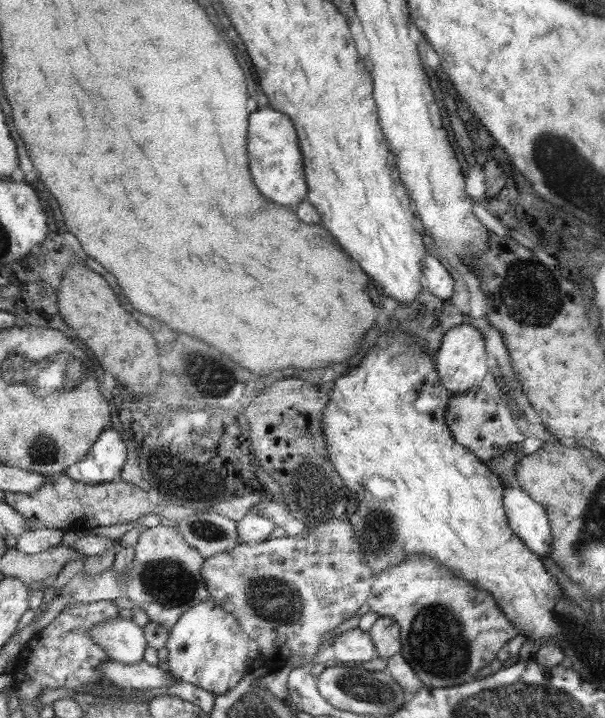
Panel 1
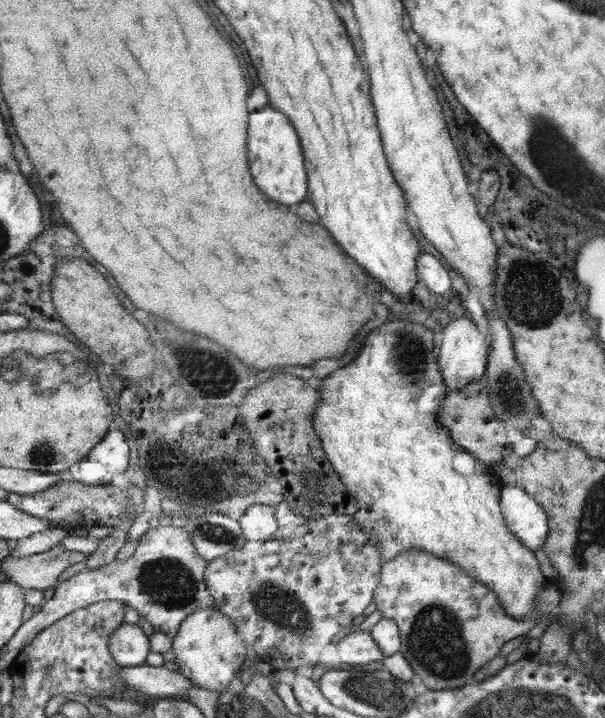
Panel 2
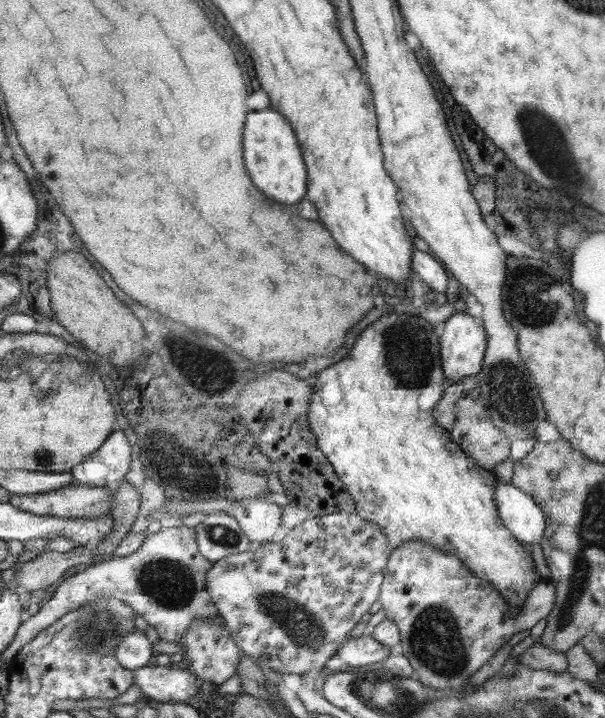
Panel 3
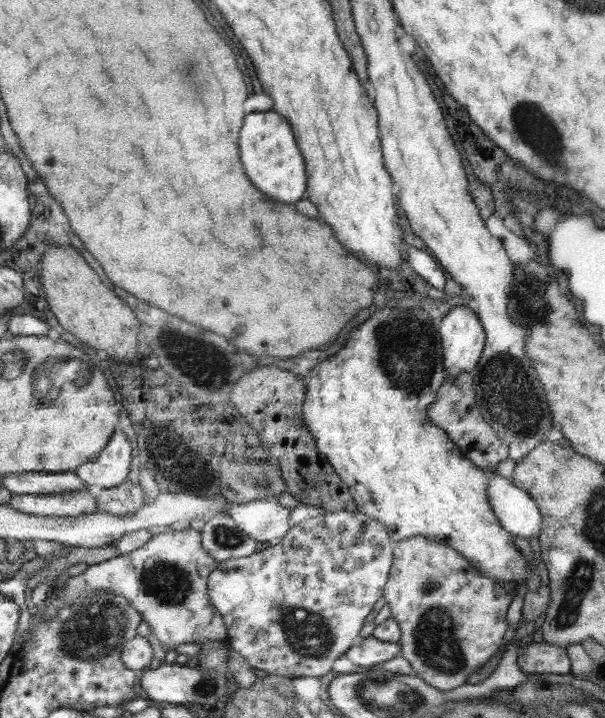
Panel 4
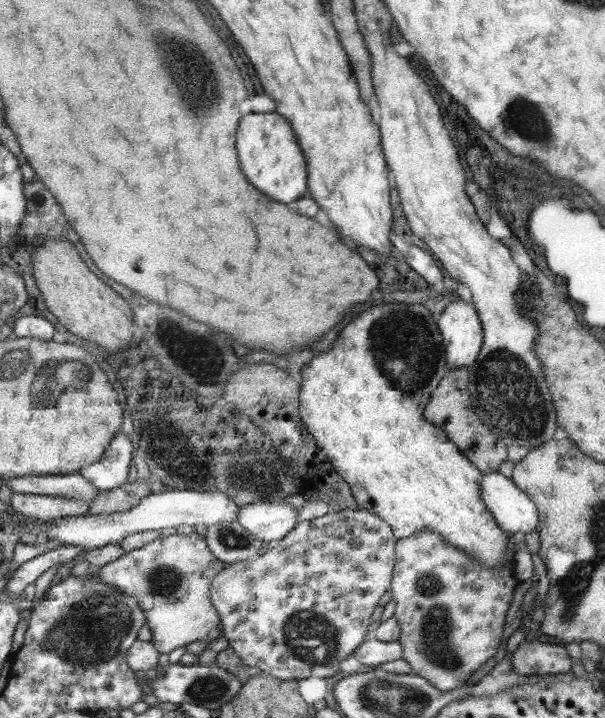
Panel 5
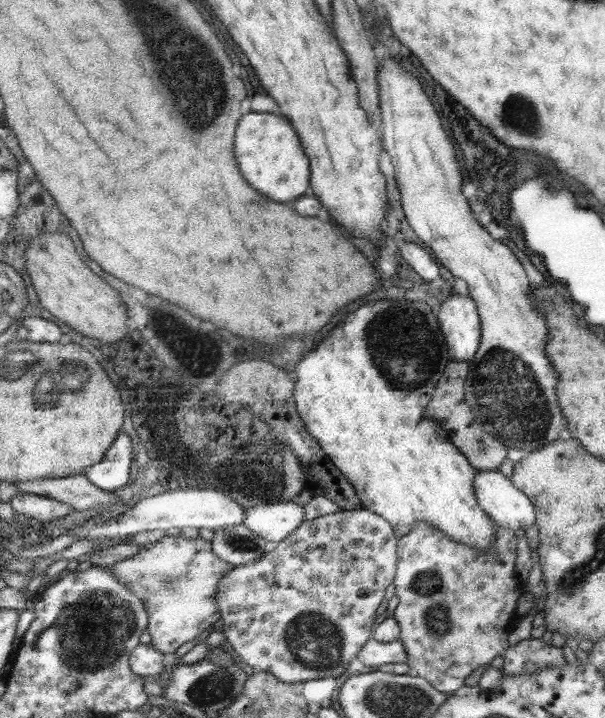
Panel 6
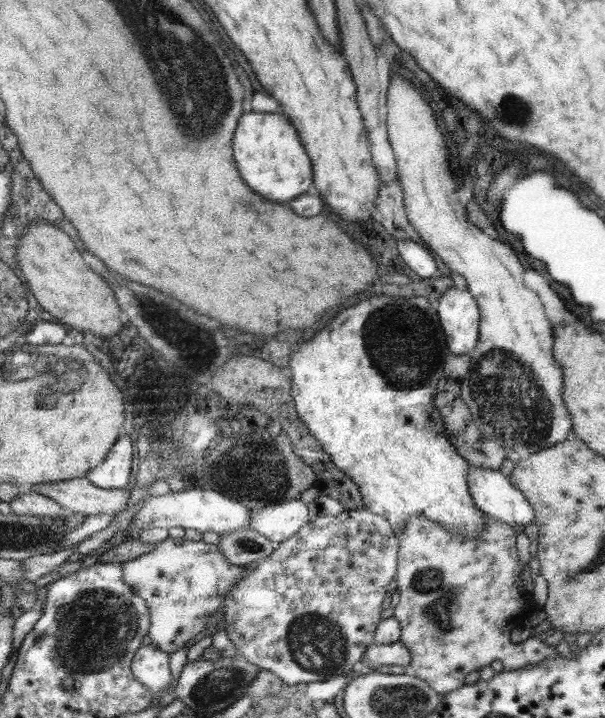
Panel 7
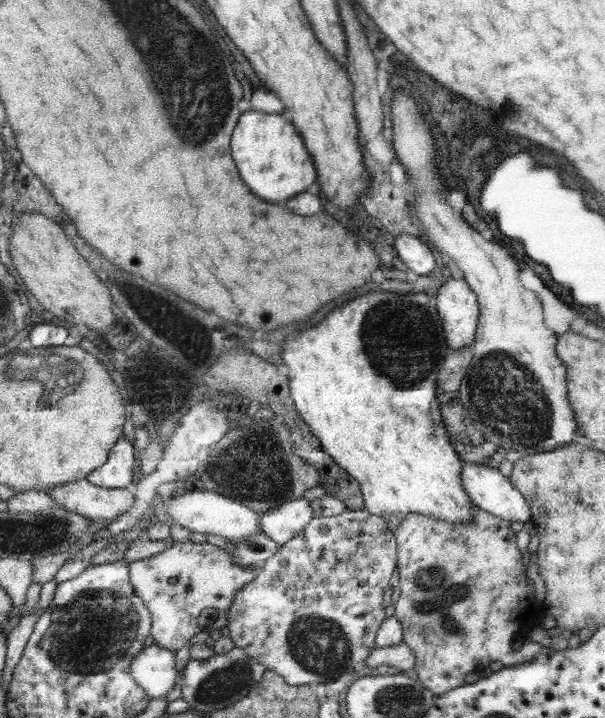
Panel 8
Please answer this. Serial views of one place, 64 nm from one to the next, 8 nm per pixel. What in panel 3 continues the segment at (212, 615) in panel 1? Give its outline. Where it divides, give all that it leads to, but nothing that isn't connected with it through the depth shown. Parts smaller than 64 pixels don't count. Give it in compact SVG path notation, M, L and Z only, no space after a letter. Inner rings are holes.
M199 618L189 626L188 632L177 645L182 649L182 658L189 660L188 667L185 669L191 672L193 677L215 683L217 686L235 674L239 657L244 656L243 650L235 644L235 640L231 638L225 626L215 626L211 620L203 620L203 618Z

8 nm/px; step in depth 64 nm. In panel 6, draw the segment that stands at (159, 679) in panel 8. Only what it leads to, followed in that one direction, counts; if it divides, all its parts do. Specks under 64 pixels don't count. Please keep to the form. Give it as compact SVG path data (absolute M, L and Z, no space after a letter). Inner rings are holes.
M140 644L132 650L128 663L133 672L140 675L145 682L157 683L160 682L159 676L163 672L166 659L166 656L150 644Z

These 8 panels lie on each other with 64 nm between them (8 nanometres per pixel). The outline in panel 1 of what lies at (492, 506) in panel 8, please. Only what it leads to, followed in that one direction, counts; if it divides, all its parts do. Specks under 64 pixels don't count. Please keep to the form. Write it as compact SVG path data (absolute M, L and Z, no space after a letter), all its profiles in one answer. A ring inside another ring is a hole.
M517 485L504 489L504 510L508 526L533 554L549 557L553 550L548 513L536 500Z

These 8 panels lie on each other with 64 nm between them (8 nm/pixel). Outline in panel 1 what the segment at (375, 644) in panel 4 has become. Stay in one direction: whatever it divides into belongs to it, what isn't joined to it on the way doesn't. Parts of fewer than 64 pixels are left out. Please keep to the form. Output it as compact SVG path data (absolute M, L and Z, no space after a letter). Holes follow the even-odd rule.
M348 629L334 636L329 643L333 643L335 660L339 662L367 662L376 658L375 646L371 642L368 631Z

